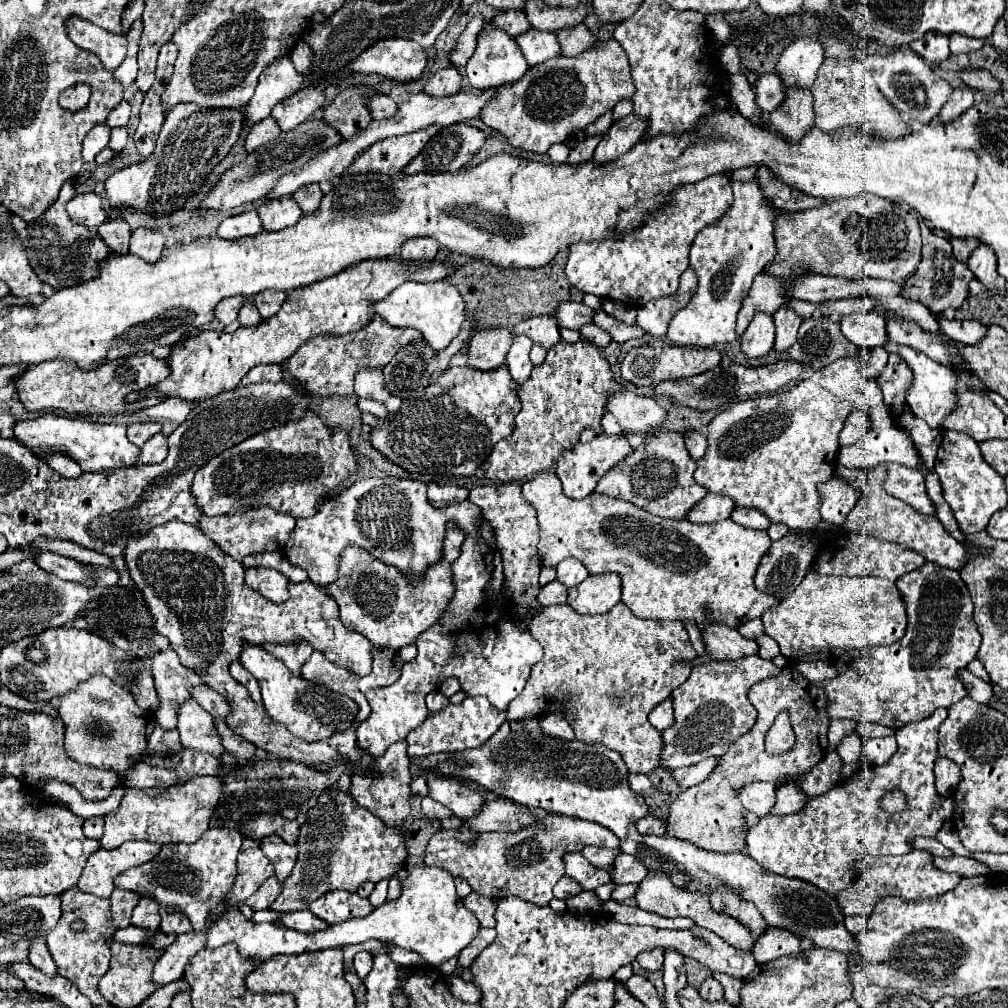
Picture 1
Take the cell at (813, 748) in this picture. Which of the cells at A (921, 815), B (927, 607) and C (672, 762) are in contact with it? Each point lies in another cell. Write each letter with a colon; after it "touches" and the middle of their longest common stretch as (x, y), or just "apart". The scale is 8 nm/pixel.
A: touches (745, 836)
B: touches (827, 699)
C: touches (754, 707)

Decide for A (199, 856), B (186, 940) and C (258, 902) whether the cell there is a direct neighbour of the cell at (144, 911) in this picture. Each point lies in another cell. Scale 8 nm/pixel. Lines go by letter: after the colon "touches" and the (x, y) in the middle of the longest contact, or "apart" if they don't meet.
A: touches (153, 898)
B: apart
C: apart

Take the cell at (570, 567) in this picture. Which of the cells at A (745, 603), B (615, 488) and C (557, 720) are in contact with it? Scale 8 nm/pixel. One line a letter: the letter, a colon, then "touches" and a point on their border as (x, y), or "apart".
A: touches (576, 559)
B: apart
C: apart

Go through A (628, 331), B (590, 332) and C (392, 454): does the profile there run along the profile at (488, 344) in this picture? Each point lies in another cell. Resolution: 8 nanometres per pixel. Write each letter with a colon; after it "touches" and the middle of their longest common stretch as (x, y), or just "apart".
A: apart
B: apart
C: touches (484, 370)

